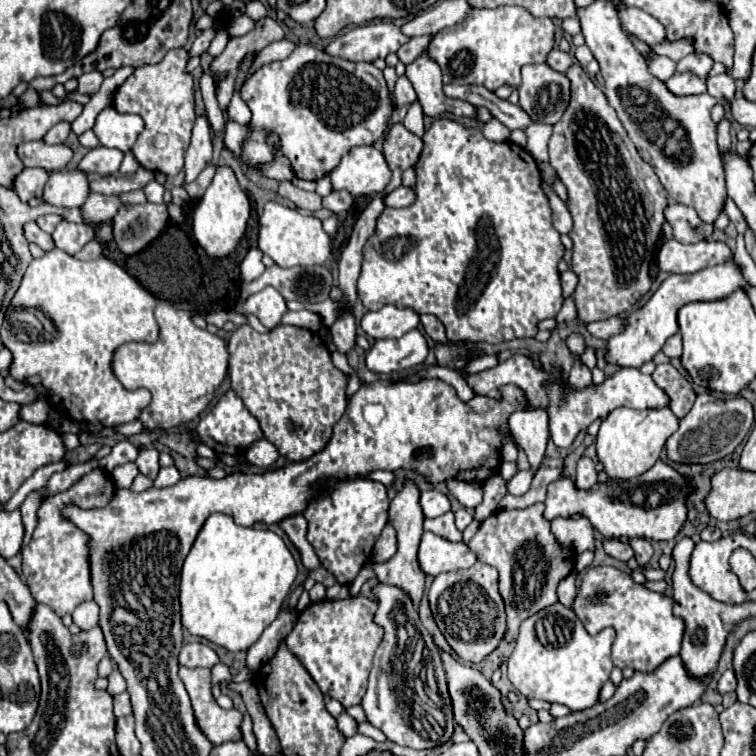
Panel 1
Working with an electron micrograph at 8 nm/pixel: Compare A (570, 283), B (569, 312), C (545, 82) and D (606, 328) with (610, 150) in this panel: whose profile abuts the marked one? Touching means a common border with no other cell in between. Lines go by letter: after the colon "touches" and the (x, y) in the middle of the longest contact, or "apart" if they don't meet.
A: touches (576, 278)
B: touches (576, 306)
C: touches (568, 101)
D: touches (604, 319)

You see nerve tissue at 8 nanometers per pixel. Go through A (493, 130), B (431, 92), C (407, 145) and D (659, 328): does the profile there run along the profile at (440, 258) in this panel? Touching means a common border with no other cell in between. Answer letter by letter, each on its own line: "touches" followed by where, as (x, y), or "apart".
A: touches (490, 139)
B: touches (449, 115)
C: touches (419, 152)
D: apart

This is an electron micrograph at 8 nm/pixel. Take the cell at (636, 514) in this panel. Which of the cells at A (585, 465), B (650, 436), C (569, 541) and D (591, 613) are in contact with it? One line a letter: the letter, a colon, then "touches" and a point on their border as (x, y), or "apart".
A: touches (584, 489)
B: touches (636, 475)
C: touches (589, 520)
D: apart

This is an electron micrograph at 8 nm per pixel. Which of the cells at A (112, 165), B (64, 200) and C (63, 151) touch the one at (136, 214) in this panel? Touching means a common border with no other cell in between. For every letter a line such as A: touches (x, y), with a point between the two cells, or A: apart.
A: apart
B: apart
C: apart

